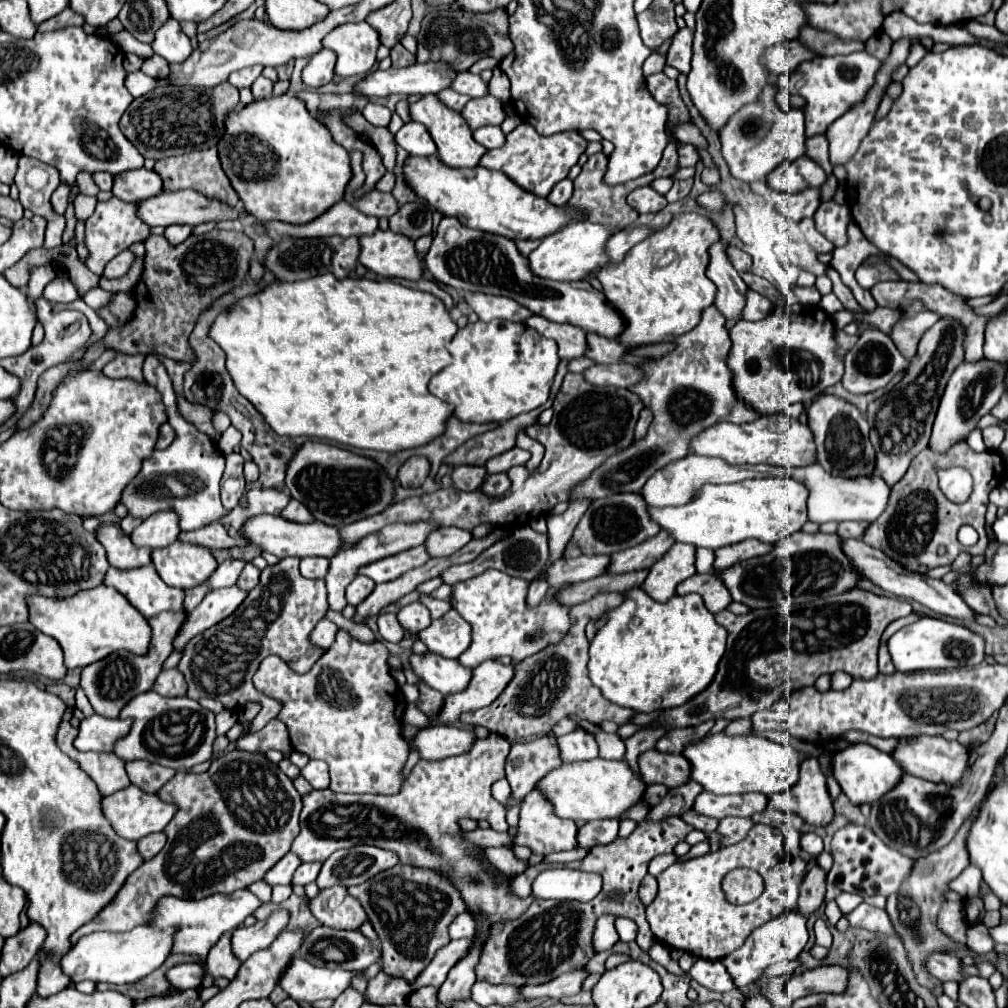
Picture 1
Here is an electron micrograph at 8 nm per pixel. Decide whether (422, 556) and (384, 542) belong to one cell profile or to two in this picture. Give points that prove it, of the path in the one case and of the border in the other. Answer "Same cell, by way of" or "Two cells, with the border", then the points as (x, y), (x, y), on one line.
Two cells, with the border (359, 574), (367, 564), (372, 564), (377, 562), (377, 560), (387, 558), (387, 556), (394, 556), (399, 554), (399, 552), (423, 545)

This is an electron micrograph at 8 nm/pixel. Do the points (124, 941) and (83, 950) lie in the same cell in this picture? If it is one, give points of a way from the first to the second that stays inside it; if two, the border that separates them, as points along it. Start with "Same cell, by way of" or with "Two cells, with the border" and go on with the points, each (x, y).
Same cell, by way of (104, 943)

